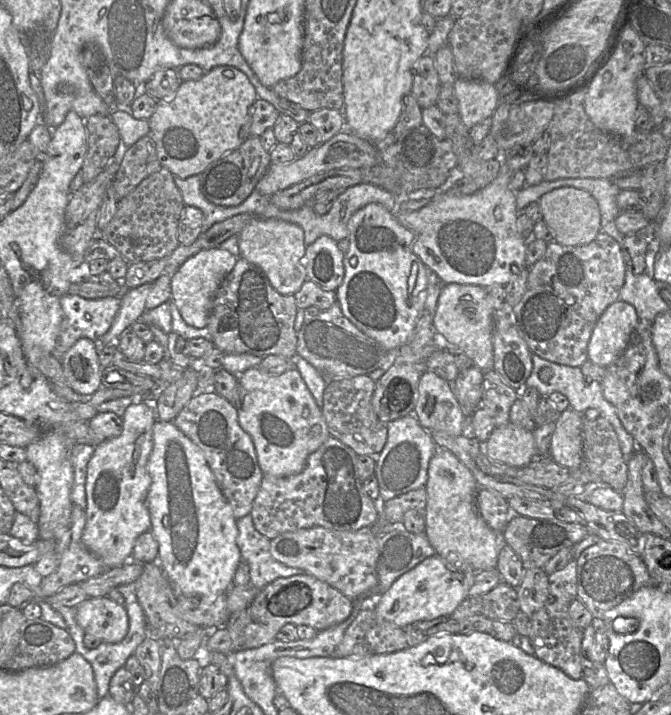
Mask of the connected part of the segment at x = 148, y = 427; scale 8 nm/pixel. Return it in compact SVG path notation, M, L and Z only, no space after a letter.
M144 403L133 404L125 410L122 420L122 433L95 446L87 466L86 525L81 540L108 568L120 567L130 561L135 540L151 528L146 505L151 477L146 465L153 448L152 429L157 414Z

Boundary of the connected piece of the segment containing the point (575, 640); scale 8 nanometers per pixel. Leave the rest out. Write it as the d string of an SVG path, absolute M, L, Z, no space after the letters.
M549 598L547 603L530 617L528 638L538 659L562 670L572 679L581 679L581 646L584 629L573 624L568 612L569 605Z

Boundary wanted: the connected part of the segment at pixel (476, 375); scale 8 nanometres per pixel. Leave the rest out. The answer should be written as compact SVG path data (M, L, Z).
M472 366L459 372L455 380L449 382L467 420L481 405L483 373L477 367Z

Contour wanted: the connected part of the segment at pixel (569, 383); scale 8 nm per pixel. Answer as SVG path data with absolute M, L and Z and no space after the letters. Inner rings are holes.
M532 353L533 369L525 383L525 387L535 388L542 397L548 397L553 392L560 392L565 395L569 401L569 407L576 412L583 415L583 413L590 408L597 409L600 416L604 417L613 426L617 434L620 448L624 459L629 461L637 446L635 439L629 434L621 423L616 408L605 399L603 396L602 385L598 381L593 381L589 377L584 376L579 367L570 367L567 365L557 364ZM543 368L549 368L552 371L552 376L547 382L541 381L539 378L539 371Z

